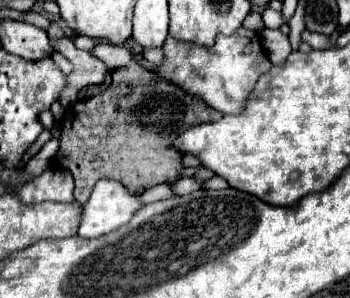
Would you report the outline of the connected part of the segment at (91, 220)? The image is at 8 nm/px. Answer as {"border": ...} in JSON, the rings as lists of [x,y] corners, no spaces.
{"border":[[[101,179],[89,201],[83,205],[79,237],[101,237],[127,225],[135,211],[143,207],[139,195],[113,179]]]}

